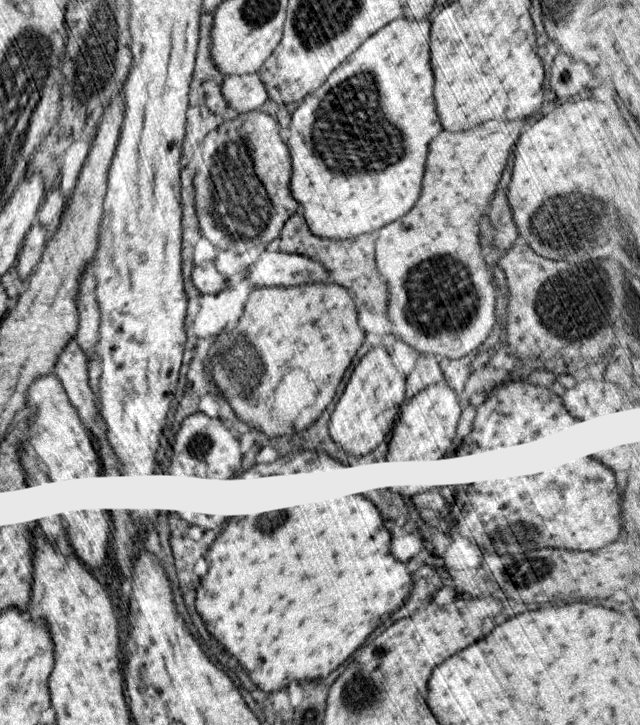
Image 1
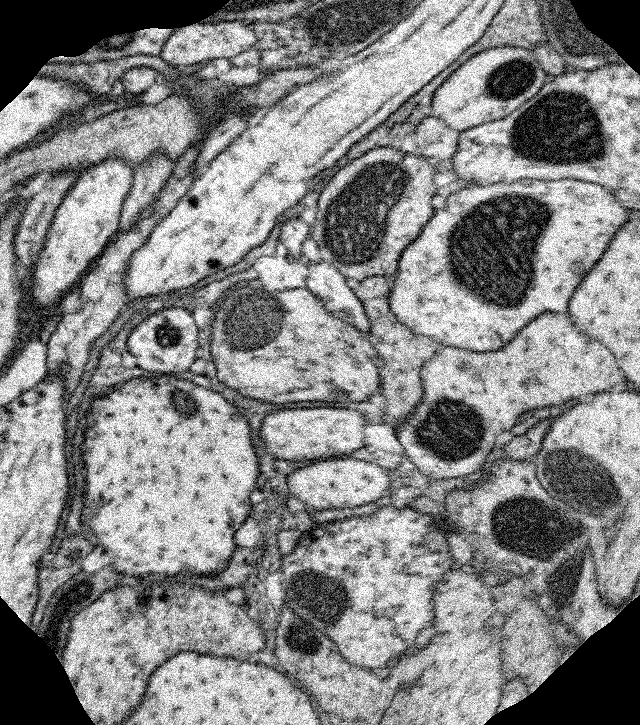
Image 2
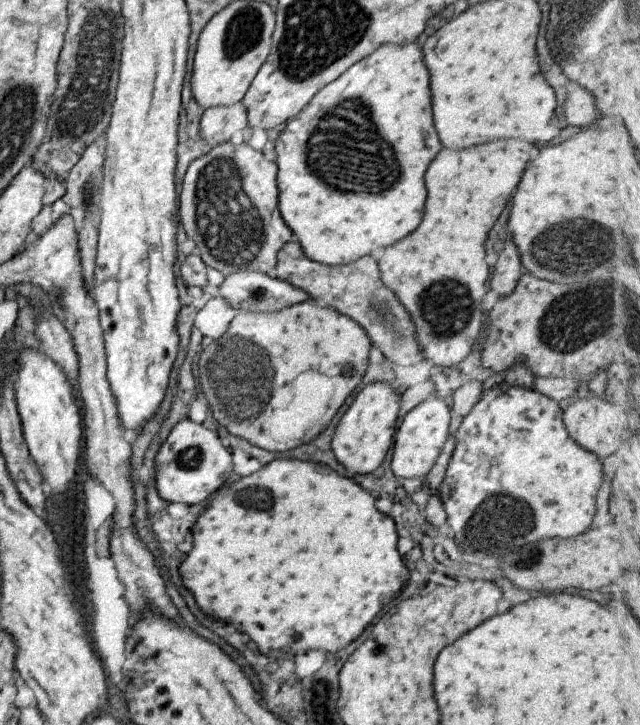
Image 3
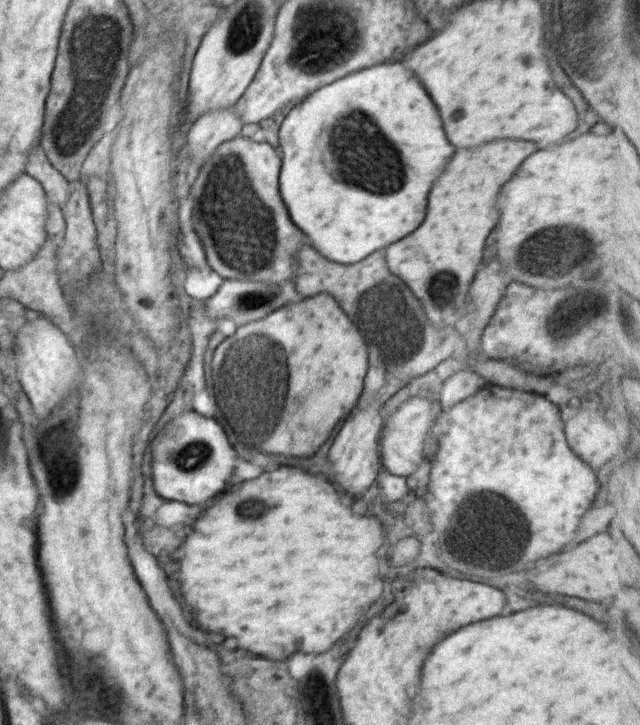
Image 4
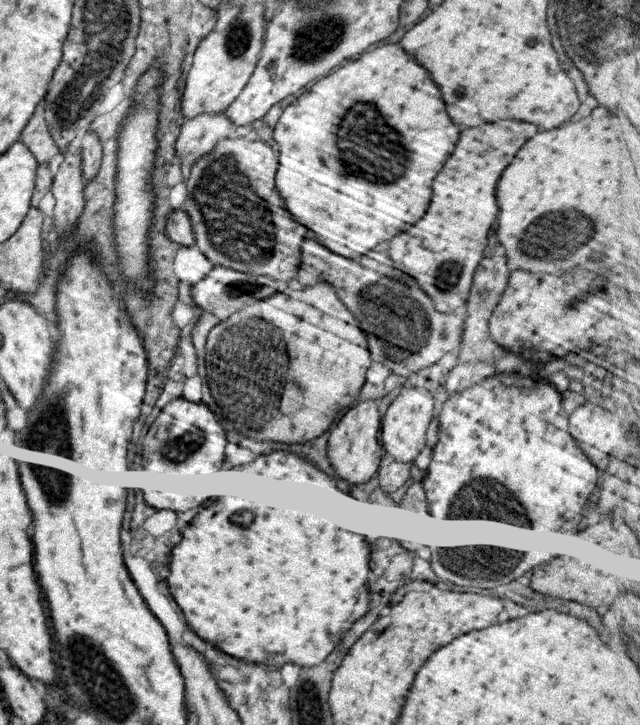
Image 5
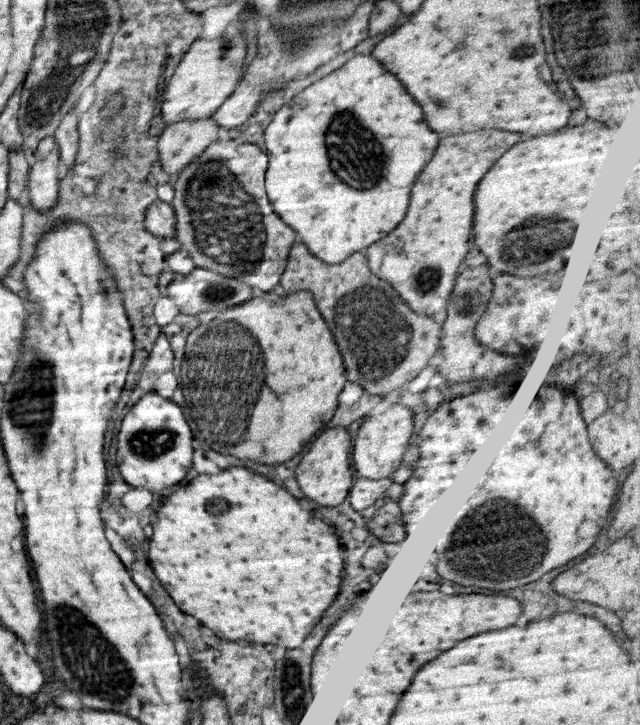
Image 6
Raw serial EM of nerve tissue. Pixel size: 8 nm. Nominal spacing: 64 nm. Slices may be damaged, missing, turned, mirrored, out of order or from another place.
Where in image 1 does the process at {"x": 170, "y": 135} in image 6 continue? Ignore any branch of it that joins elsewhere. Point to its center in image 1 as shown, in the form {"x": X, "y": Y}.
{"x": 243, "y": 94}

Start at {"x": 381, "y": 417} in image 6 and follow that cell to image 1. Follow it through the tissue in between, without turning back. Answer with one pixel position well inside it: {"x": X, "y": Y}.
{"x": 424, "y": 432}

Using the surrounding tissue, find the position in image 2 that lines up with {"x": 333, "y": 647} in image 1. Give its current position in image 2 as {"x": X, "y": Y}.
{"x": 145, "y": 555}

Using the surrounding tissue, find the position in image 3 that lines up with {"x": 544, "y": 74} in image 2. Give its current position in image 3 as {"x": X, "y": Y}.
{"x": 269, "y": 3}

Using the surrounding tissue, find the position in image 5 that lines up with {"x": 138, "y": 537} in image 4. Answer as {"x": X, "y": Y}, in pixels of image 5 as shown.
{"x": 133, "y": 544}

